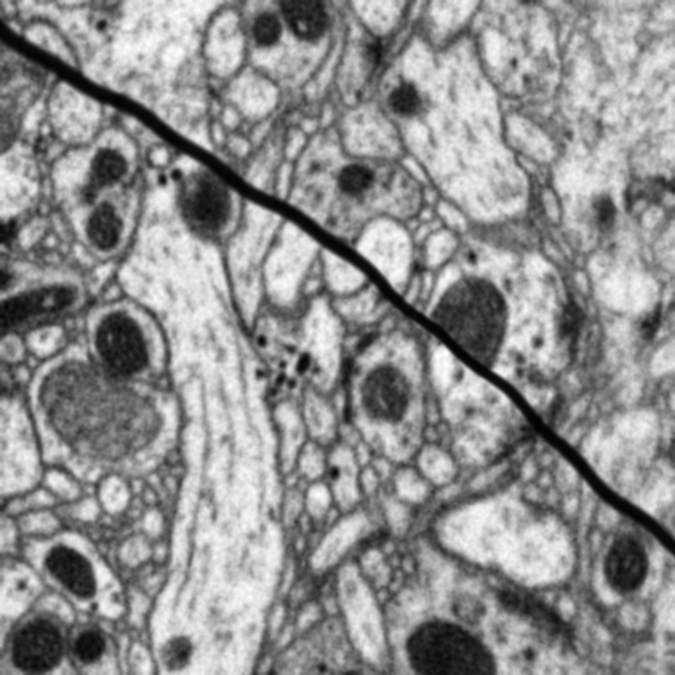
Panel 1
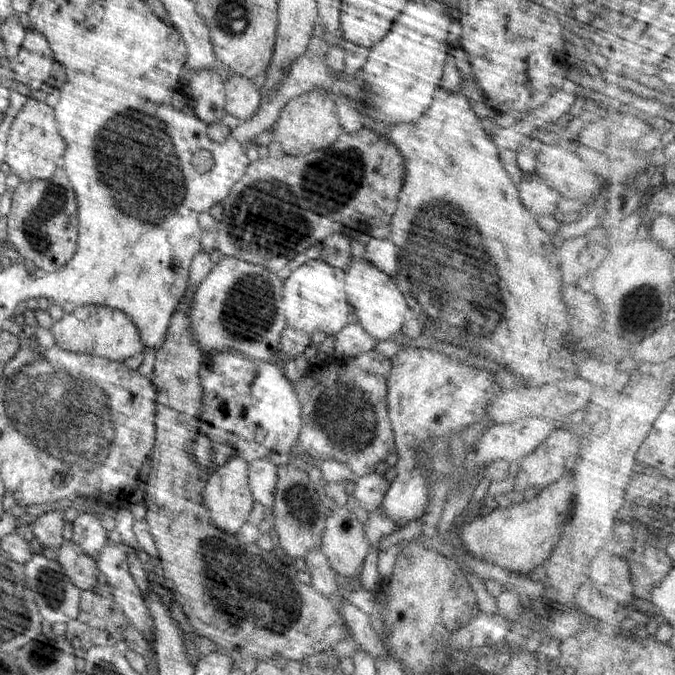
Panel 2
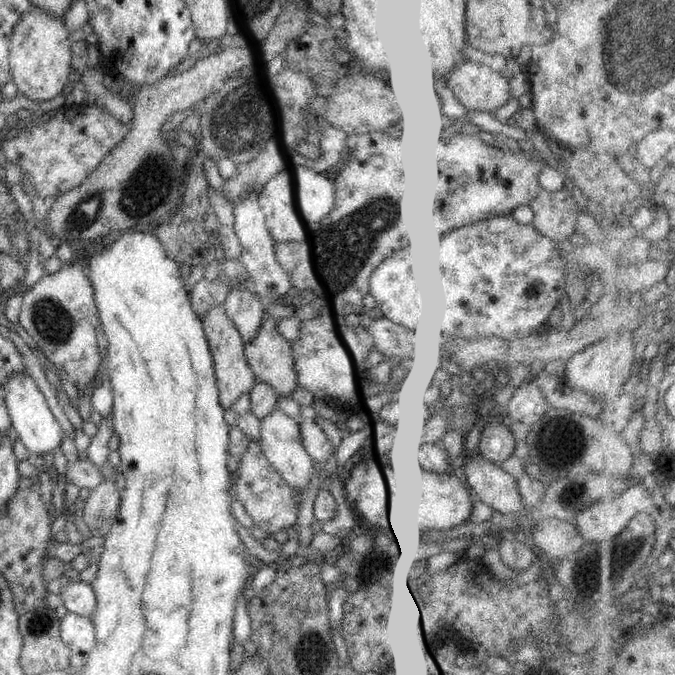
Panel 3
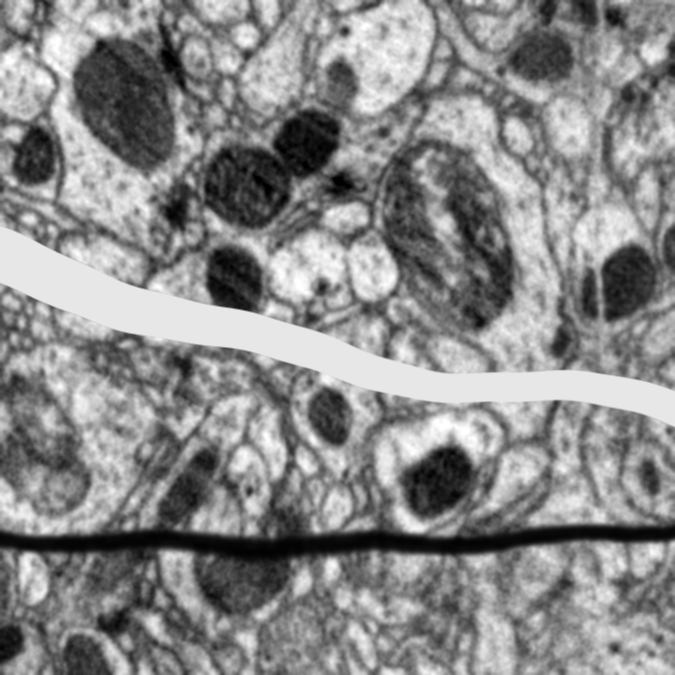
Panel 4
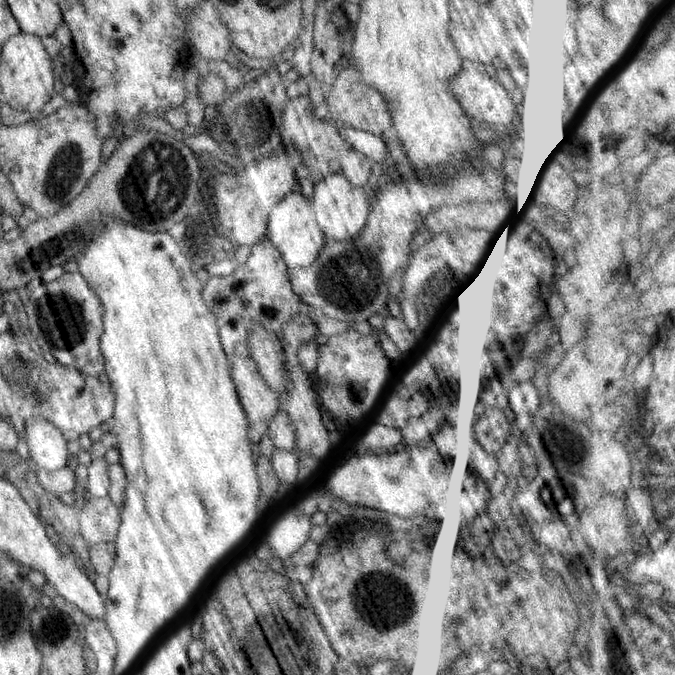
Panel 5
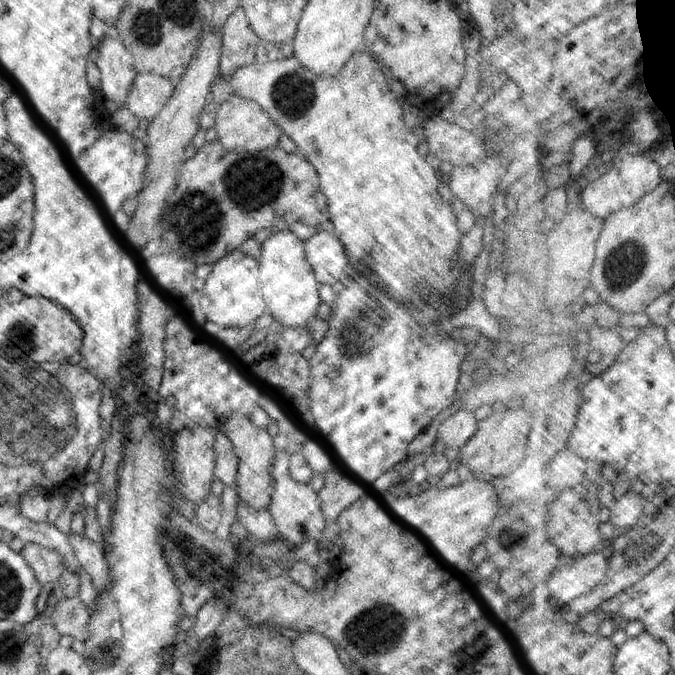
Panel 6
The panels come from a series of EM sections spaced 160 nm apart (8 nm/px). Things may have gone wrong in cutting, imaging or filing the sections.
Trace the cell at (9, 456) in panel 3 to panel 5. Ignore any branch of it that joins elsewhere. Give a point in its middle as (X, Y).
(0, 511)

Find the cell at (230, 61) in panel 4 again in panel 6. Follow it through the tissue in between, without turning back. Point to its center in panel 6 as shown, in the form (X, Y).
(148, 95)

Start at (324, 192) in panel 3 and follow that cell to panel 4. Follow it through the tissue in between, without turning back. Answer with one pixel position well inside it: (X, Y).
(372, 268)

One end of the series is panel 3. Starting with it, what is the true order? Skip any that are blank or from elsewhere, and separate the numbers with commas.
3, 5, 1, 6, 2, 4

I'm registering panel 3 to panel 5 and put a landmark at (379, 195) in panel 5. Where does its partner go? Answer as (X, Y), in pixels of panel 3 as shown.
(354, 193)

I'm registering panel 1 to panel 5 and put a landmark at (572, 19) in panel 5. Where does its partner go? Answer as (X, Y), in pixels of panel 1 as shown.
(567, 45)

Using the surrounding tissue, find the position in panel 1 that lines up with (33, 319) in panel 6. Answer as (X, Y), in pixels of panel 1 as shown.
(124, 324)

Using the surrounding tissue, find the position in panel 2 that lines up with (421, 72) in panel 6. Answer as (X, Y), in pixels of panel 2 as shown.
(509, 80)

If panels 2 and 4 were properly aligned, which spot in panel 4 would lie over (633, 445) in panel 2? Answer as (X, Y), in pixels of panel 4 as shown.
(627, 444)

